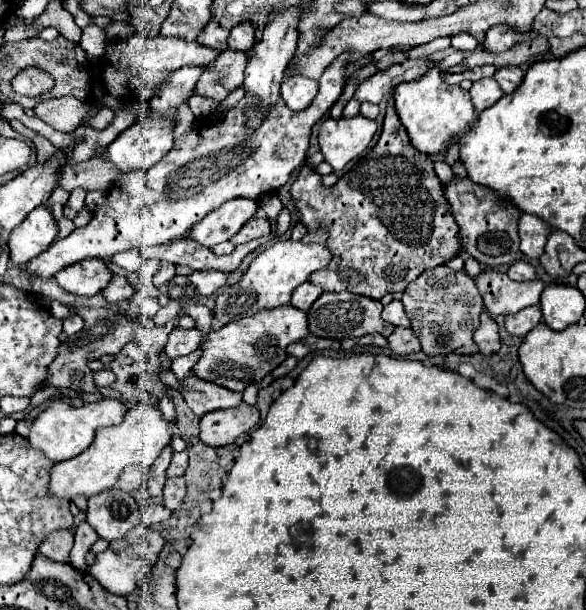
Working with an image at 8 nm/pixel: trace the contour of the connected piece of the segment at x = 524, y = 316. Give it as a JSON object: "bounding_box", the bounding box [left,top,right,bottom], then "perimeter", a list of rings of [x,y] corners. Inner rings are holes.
{"bounding_box":[504,305,542,335],"perimeter":[[[532,305],[528,309],[522,309],[514,315],[506,315],[504,321],[506,321],[506,329],[510,335],[526,335],[530,329],[534,329],[542,319],[542,311],[538,305]]]}

